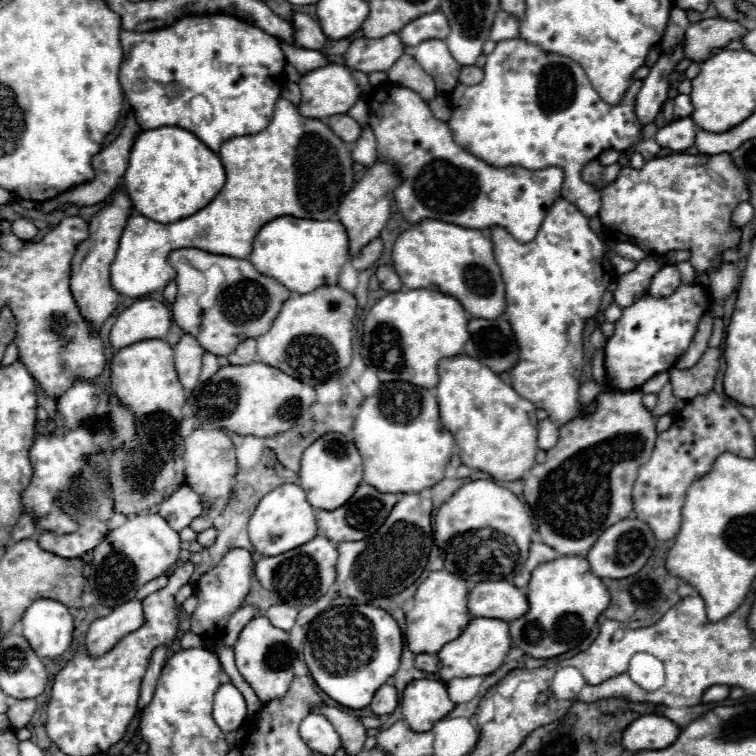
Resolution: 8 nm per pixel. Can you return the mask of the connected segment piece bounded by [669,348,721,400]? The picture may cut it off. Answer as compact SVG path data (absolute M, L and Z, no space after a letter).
M709 348L691 370L671 368L669 380L673 394L681 400L693 400L693 396L705 396L705 392L711 392L719 370L719 356L719 348Z

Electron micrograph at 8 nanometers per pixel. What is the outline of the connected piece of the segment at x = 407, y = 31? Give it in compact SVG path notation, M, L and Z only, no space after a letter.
M439 10L425 14L425 16L419 16L413 22L409 22L405 28L399 30L401 44L407 48L413 48L429 38L443 40L443 38L447 38L447 34L449 34L449 24L447 24L443 12L439 12Z

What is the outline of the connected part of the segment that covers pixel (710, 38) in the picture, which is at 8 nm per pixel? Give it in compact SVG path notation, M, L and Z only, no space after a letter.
M707 18L691 24L685 32L685 56L703 62L711 56L713 48L725 48L733 40L741 40L747 28L737 20L727 18Z

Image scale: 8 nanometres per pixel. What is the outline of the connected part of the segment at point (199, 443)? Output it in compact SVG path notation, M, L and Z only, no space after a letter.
M195 430L185 440L185 482L203 500L203 514L189 524L197 534L211 528L213 520L225 508L235 484L235 472L237 472L235 446L225 430Z

